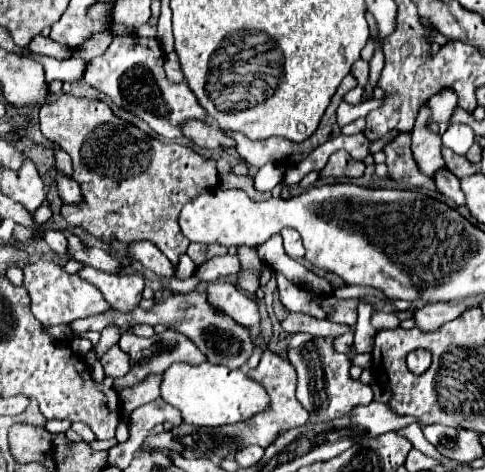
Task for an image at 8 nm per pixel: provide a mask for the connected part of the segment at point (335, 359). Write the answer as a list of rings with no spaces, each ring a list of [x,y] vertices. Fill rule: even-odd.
[[[294,334],[288,344],[288,360],[292,362],[298,374],[296,398],[310,412],[308,422],[312,424],[330,422],[334,418],[346,416],[352,408],[370,404],[374,398],[374,392],[368,384],[350,378],[350,358],[346,354],[338,354],[324,338],[312,334]]]

